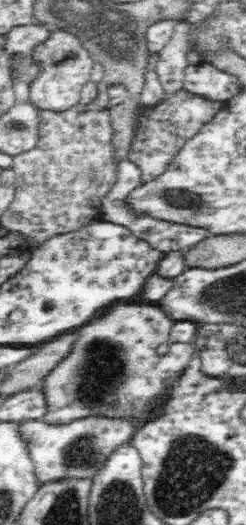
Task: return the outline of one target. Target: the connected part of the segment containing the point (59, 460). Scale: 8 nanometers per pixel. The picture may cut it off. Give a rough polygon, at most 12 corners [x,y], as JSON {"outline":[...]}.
{"outline":[[132,421],[18,424],[36,483],[92,481]]}

